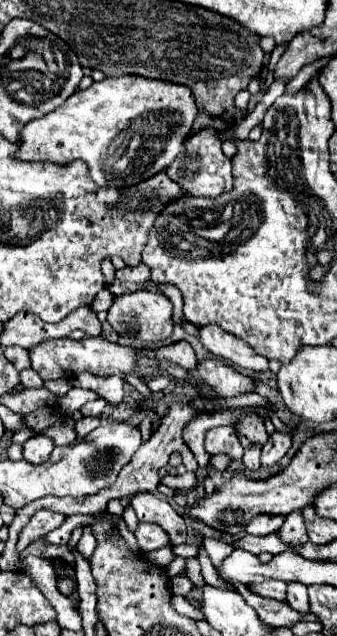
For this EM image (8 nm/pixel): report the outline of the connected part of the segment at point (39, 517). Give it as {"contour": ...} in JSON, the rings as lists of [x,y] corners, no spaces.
{"contour":[[[41,509],[41,511],[35,511],[31,521],[23,527],[21,535],[19,535],[19,541],[17,541],[17,551],[25,551],[29,547],[29,543],[33,543],[35,539],[39,539],[41,535],[47,535],[49,531],[57,529],[61,523],[63,523],[63,515],[57,515],[53,511],[47,511],[47,509]]]}

